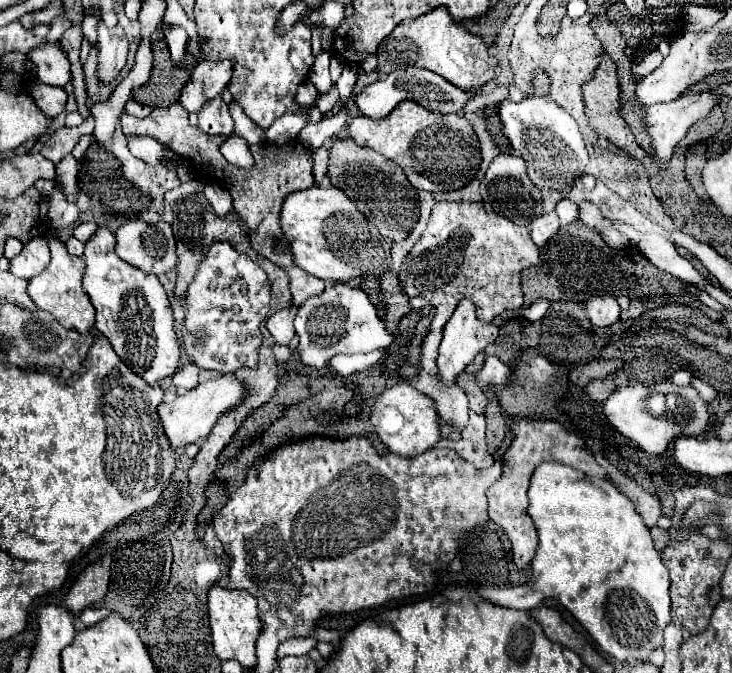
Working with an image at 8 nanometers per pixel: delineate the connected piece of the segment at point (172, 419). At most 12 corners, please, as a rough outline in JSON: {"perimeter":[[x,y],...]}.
{"perimeter":[[232,374],[158,406],[172,448],[202,444],[248,396]]}

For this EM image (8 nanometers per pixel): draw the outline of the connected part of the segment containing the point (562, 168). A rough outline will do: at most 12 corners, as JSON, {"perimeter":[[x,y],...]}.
{"perimeter":[[534,96],[504,100],[500,120],[538,188],[584,176],[588,152],[576,120]]}

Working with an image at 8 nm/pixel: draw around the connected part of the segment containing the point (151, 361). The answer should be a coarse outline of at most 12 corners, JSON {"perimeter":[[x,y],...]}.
{"perimeter":[[86,242],[96,330],[148,384],[180,366],[160,280]]}

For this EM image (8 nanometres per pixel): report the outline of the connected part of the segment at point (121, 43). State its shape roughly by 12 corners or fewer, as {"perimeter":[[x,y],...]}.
{"perimeter":[[98,22],[98,82],[116,80],[128,58],[120,26]]}

